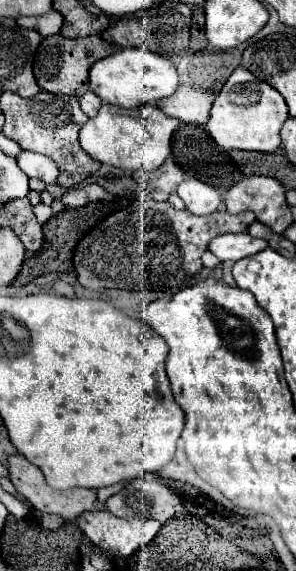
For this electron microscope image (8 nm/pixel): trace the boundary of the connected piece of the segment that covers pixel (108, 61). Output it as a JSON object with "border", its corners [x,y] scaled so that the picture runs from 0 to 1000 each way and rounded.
{"border":[[[432,82],[372,100],[324,107],[304,117],[304,156],[372,184],[419,191],[453,191],[486,180],[534,180],[541,173],[581,166],[601,152],[595,117],[534,93],[480,82]]]}

